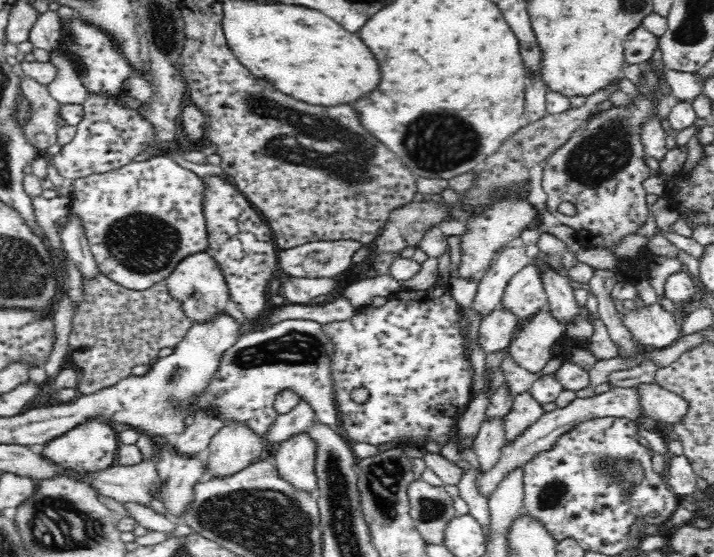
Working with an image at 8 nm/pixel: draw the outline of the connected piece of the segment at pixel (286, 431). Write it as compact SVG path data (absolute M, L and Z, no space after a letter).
M301 398L289 413L277 416L276 422L268 430L266 442L272 444L282 442L286 437L298 431L307 430L315 419L314 407L306 399Z

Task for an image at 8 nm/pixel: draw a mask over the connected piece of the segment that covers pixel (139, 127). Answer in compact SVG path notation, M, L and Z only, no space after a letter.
M87 93L83 102L84 116L77 124L76 136L62 146L60 152L49 158L60 176L72 180L117 169L129 162L147 156L152 148L158 148L160 141L156 139L156 127L152 121L140 114L139 109L130 108L118 97L108 93Z

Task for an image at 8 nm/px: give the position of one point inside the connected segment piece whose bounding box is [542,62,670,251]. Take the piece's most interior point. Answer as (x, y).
(600, 171)

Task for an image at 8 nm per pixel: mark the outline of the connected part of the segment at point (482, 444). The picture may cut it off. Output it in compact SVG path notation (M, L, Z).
M490 417L481 422L473 450L478 455L479 470L485 471L500 460L500 449L507 443L504 417Z

